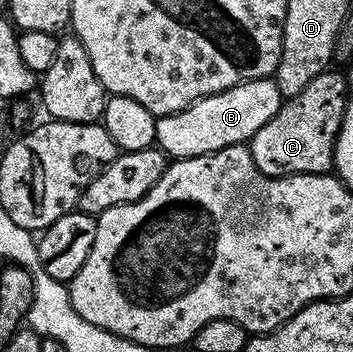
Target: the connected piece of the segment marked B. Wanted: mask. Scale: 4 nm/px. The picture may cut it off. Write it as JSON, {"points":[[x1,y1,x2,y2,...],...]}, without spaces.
{"points":[[275,79,247,80,218,94,204,96,186,105,181,112,166,114,156,121,155,147,172,160,205,156,226,146,247,144,274,114,278,114,282,97]]}

